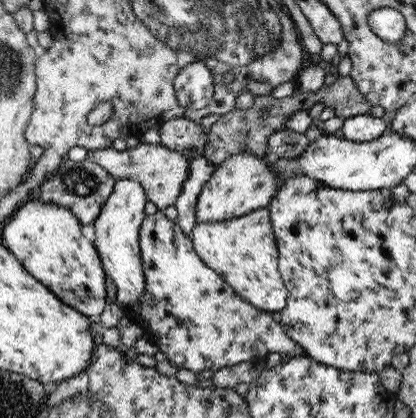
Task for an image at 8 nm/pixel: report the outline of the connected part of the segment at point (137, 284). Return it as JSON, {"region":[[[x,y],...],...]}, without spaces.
{"region":[[[118,181],[114,184],[112,194],[102,206],[98,218],[94,220],[96,240],[93,246],[100,255],[105,273],[117,286],[116,306],[118,309],[136,310],[140,306],[140,298],[146,292],[146,277],[142,269],[140,257],[139,232],[142,221],[146,217],[144,204],[147,196],[142,184],[135,181]]]}

